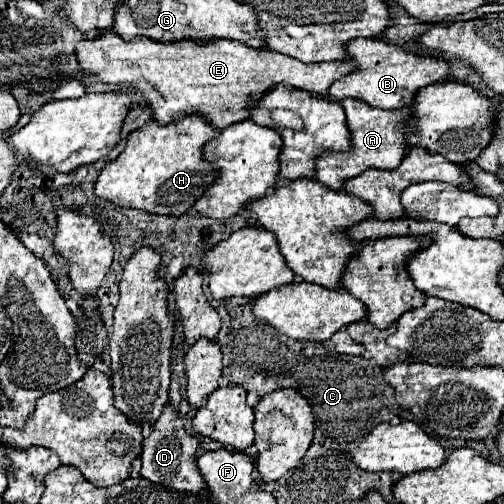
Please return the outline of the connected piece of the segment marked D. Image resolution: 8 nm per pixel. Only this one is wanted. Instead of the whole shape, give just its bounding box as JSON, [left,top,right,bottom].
[141,405,205,495]

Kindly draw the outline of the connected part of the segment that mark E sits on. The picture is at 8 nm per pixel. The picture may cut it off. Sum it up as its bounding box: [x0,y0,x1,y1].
[75,29,355,129]

